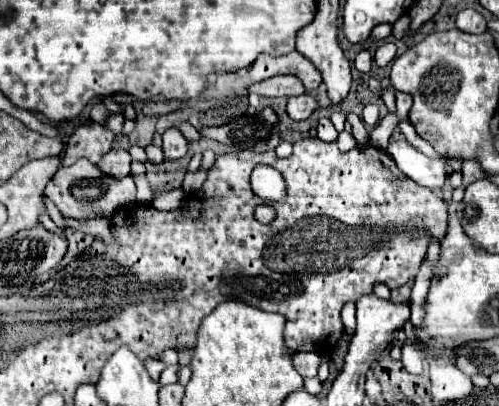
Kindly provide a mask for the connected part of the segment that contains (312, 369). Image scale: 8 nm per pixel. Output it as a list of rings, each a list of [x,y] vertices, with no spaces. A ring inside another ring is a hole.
[[[296,352],[294,354],[294,368],[302,376],[316,376],[320,362],[322,362],[322,358],[316,352]]]

